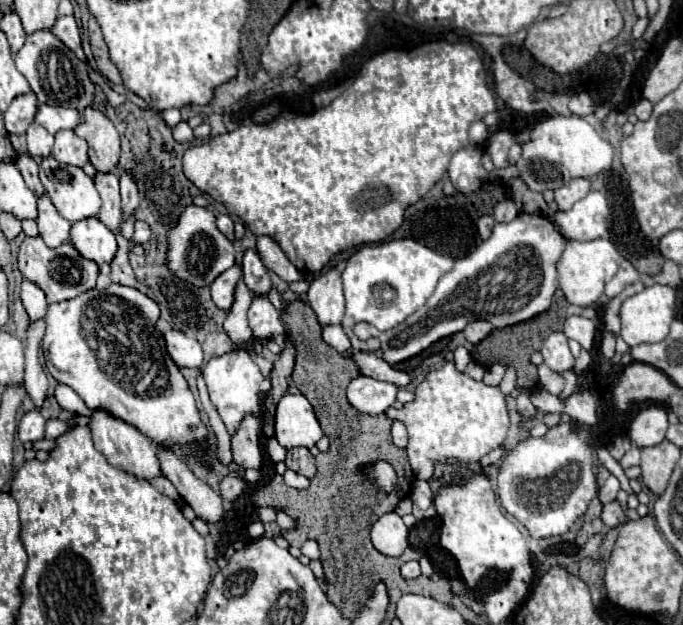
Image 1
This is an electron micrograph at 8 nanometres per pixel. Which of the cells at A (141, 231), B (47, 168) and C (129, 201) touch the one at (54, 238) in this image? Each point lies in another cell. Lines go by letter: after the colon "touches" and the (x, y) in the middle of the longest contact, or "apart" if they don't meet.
A: apart
B: touches (56, 208)
C: apart

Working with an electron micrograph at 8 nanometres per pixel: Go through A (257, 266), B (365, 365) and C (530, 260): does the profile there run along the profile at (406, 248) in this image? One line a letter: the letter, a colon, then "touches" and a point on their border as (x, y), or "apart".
A: apart
B: touches (362, 350)
C: touches (424, 303)

